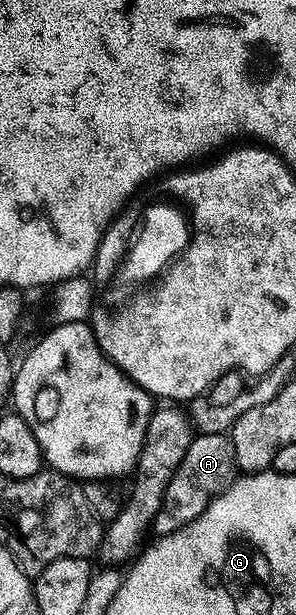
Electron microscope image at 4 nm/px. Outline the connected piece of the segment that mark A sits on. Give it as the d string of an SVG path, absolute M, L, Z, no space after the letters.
M199 432L192 440L189 450L185 450L185 458L170 473L165 490L164 500L157 510L153 523L156 537L168 536L181 526L193 522L207 508L212 507L216 496L236 479L237 467L234 460L234 448L230 435L221 432Z

